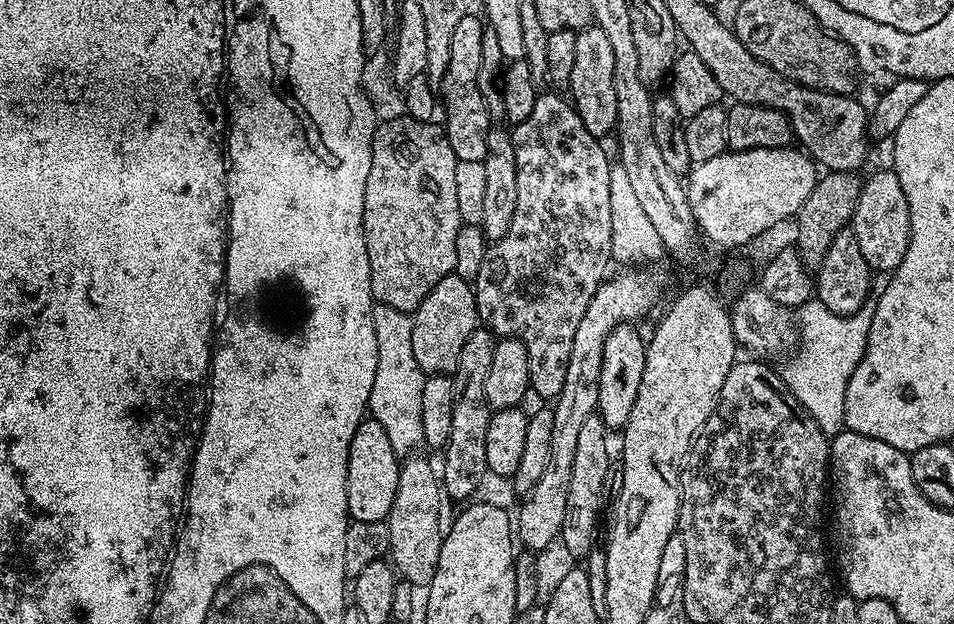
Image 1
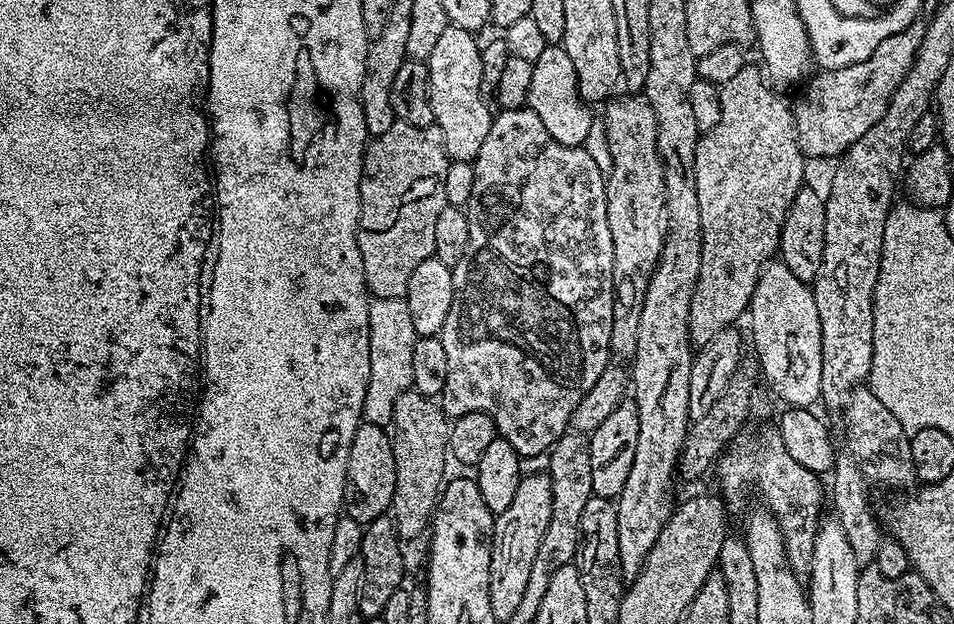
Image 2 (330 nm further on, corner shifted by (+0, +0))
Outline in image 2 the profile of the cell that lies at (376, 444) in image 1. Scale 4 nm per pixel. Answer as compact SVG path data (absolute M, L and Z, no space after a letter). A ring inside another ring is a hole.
M360 423L354 434L354 442L350 442L350 458L346 466L344 508L347 516L367 526L371 520L385 515L392 507L395 481L396 471L391 435L381 425Z

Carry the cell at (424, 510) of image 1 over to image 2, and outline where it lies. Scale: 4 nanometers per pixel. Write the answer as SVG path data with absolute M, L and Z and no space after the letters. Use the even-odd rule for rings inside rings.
M409 390L398 398L394 406L390 435L394 450L394 498L390 515L396 523L396 532L401 541L408 542L415 536L429 531L432 513L440 498L442 485L445 483L444 460L449 459L448 429L449 417L444 415L443 408L433 397L424 396L418 391Z

